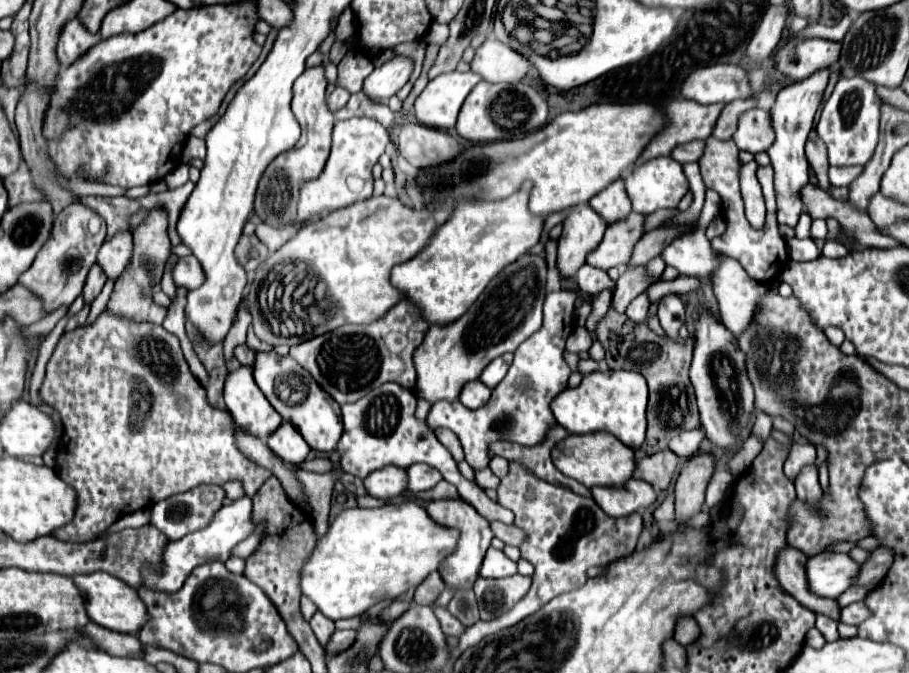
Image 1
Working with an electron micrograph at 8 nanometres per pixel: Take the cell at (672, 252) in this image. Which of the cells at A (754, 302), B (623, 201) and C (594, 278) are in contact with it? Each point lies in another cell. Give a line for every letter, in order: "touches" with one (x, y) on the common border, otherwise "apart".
A: touches (717, 264)
B: apart
C: apart

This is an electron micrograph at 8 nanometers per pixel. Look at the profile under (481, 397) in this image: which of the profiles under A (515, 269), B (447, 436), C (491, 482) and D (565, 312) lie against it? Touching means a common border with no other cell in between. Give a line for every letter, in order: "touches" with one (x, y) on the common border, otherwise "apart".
A: touches (464, 385)
B: apart
C: apart
D: touches (475, 408)

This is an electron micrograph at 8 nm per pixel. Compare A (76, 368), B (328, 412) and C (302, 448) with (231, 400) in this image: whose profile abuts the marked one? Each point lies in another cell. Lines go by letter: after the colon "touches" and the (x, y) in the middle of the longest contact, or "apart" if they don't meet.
A: touches (231, 416)
B: touches (264, 395)
C: touches (274, 431)

